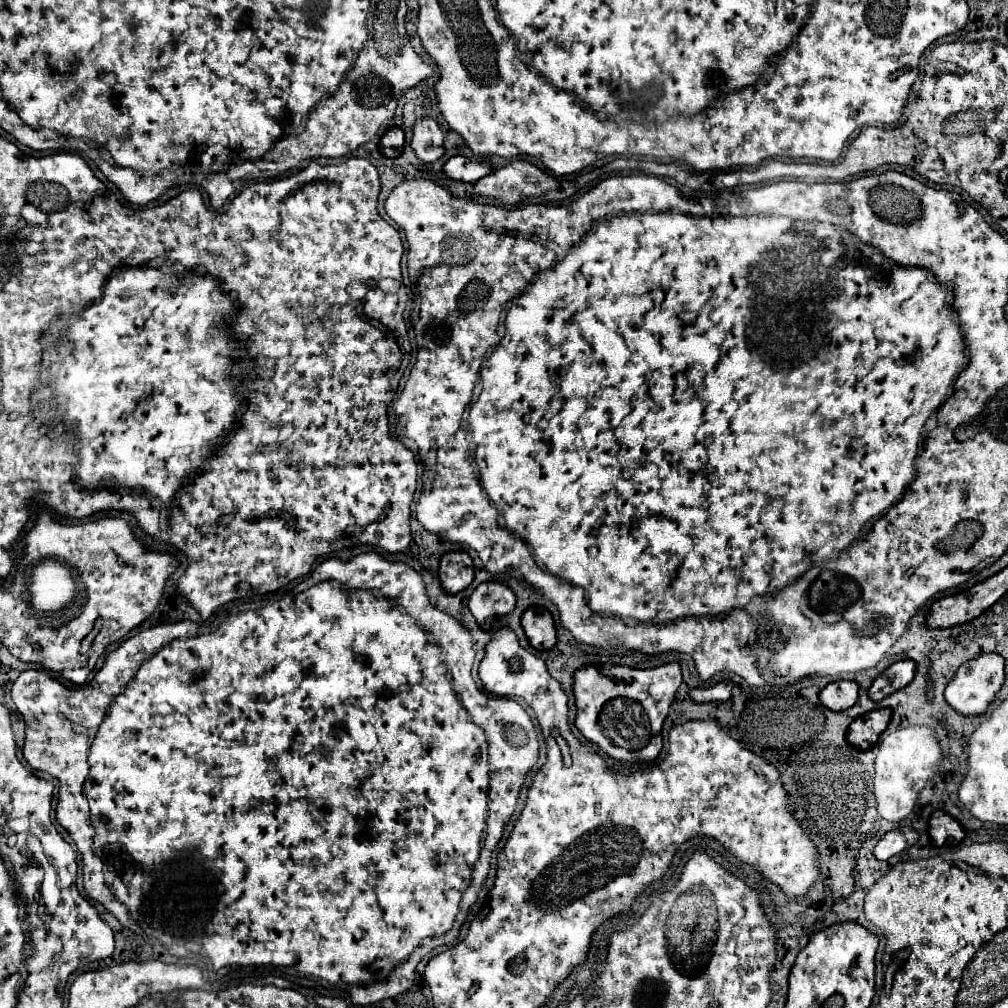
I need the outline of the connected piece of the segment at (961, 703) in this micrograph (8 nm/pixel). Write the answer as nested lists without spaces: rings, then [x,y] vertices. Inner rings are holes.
[[[985,652],[985,654],[979,654],[977,658],[961,664],[957,668],[953,680],[945,688],[945,700],[949,702],[949,706],[953,706],[963,716],[983,714],[1005,680],[1005,666],[1003,664],[1005,664],[1005,660],[997,652]]]

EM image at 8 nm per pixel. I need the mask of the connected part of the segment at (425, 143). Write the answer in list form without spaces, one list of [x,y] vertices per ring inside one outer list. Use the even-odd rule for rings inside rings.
[[[421,118],[415,122],[411,148],[423,162],[435,162],[445,154],[443,132],[433,118]]]

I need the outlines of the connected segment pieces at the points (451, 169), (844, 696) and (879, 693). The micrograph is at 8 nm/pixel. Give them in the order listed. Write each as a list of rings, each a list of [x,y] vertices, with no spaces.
[[[453,156],[447,160],[447,164],[443,166],[445,174],[453,180],[461,180],[461,182],[477,182],[479,178],[491,174],[493,164],[491,162],[477,162],[477,160],[469,160],[465,156]]]
[[[849,680],[831,682],[821,690],[819,702],[833,712],[843,712],[857,702],[857,690],[859,690],[857,682],[849,682]]]
[[[901,660],[895,662],[893,666],[889,666],[887,670],[883,670],[871,684],[869,688],[869,698],[873,702],[879,702],[883,698],[887,698],[889,694],[893,694],[895,690],[907,686],[915,676],[915,662],[911,660]]]

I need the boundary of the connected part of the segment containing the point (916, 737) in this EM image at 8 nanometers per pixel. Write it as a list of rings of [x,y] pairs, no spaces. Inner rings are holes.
[[[909,726],[887,734],[879,742],[879,754],[875,760],[875,802],[881,818],[899,822],[907,818],[917,802],[917,796],[925,782],[933,776],[941,762],[941,748],[931,728]],[[915,754],[915,756],[913,756]]]

